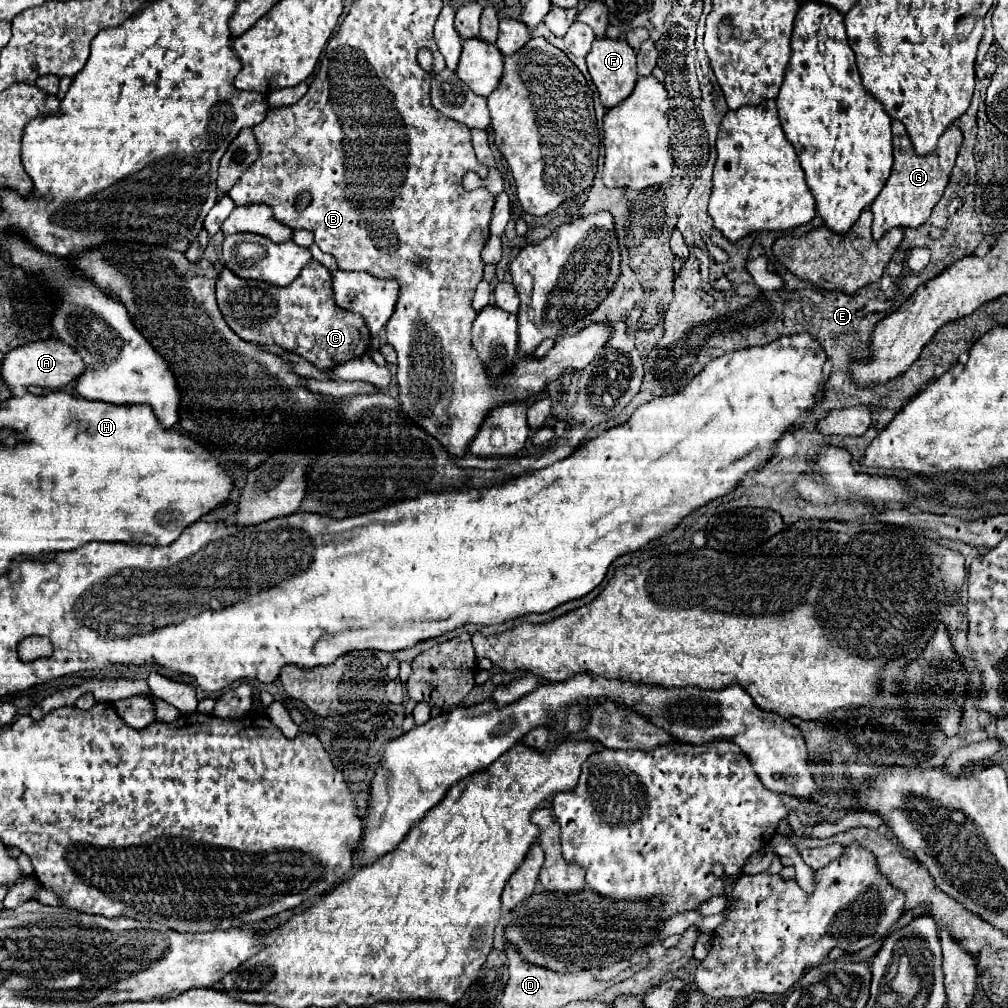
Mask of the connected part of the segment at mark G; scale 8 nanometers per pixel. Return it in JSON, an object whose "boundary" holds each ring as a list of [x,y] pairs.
{"boundary":[[[892,121],[893,136],[893,156],[894,163],[890,179],[886,181],[884,189],[880,191],[880,195],[876,197],[876,201],[872,203],[872,215],[874,215],[874,223],[872,223],[872,237],[876,241],[882,239],[882,235],[894,227],[920,227],[930,219],[930,213],[934,209],[934,205],[940,201],[946,183],[950,179],[950,171],[954,167],[956,155],[962,147],[962,133],[956,125],[950,125],[938,141],[938,147],[934,153],[926,155],[926,157],[918,157],[908,141],[906,129],[900,121]]]}

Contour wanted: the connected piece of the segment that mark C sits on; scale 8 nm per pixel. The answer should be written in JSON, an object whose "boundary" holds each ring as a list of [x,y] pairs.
{"boundary":[[[310,261],[286,287],[246,281],[224,267],[216,283],[216,299],[228,327],[240,339],[284,347],[320,369],[334,369],[352,357],[364,355],[372,339],[360,315],[348,313],[334,303],[332,275],[318,261]]]}

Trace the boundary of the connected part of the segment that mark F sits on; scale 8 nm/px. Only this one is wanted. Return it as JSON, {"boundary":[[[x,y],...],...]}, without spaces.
{"boundary":[[[608,37],[594,39],[592,49],[586,55],[586,63],[588,63],[590,77],[600,93],[600,101],[604,107],[610,109],[610,107],[618,105],[620,101],[624,101],[632,93],[636,79],[638,79],[638,75],[636,75],[636,51],[624,39],[608,39]]]}

